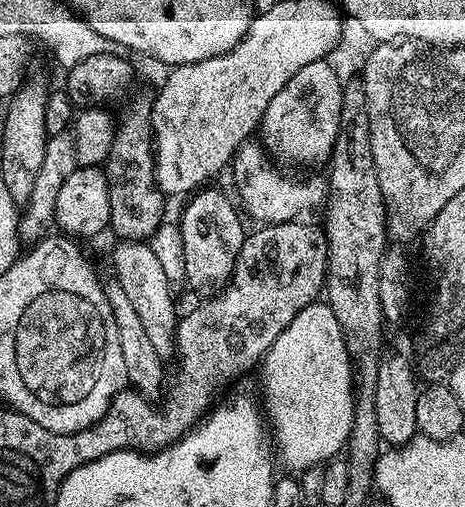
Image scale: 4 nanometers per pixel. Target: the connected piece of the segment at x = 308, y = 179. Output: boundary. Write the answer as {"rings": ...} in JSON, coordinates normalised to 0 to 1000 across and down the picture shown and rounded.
{"rings":[[[531,280],[512,290],[499,318],[503,331],[503,363],[512,369],[510,393],[516,410],[531,428],[555,434],[557,444],[609,442],[622,434],[656,428],[656,418],[673,410],[690,412],[705,394],[705,355],[692,347],[596,347],[585,333],[572,325],[563,310],[566,294],[553,282]]]}

